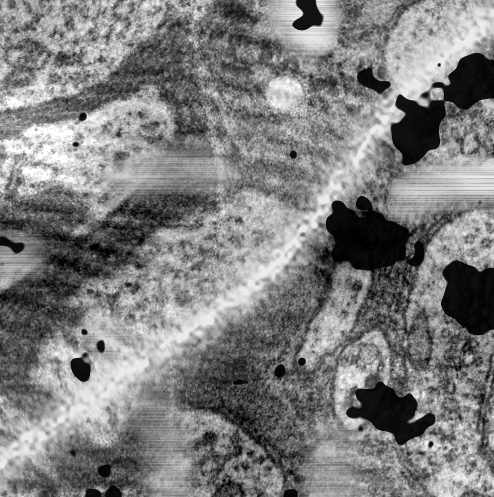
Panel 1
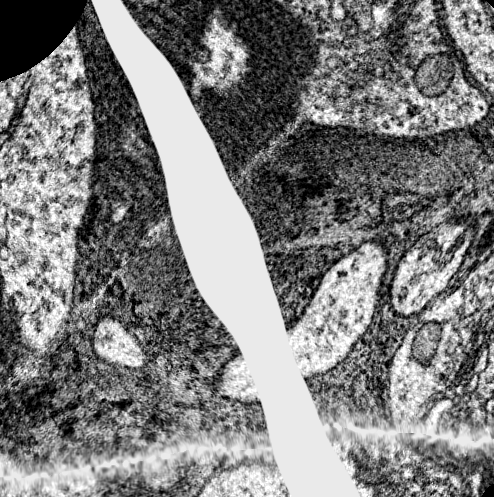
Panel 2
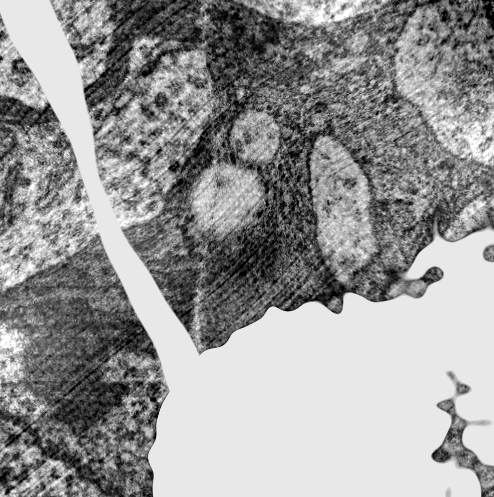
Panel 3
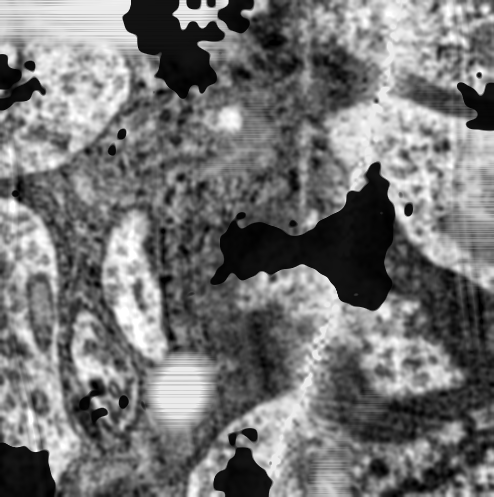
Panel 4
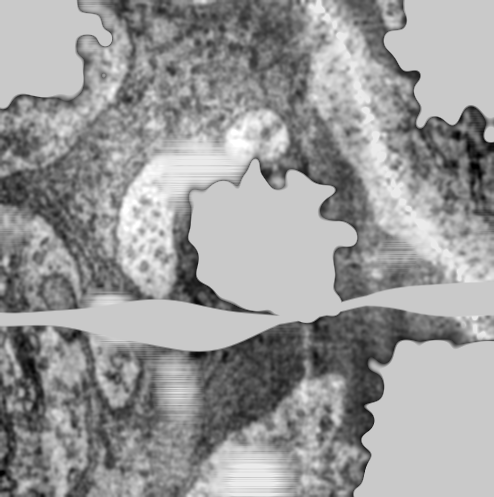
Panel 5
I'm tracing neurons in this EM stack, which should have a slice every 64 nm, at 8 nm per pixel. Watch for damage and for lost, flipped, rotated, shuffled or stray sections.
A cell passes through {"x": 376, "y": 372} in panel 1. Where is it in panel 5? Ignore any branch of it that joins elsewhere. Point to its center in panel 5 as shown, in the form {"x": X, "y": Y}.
{"x": 117, "y": 366}

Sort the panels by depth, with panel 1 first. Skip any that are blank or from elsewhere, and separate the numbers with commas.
1, 4, 2, 5, 3

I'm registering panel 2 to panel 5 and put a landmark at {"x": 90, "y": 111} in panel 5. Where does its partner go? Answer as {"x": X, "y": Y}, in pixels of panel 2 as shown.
{"x": 275, "y": 482}

